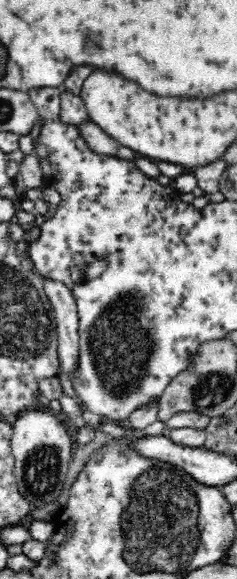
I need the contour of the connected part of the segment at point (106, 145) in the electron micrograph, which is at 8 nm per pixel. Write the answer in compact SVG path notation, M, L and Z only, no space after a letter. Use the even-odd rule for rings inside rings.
M90 118L79 124L78 129L93 152L119 157L119 159L129 159L131 161L135 161L138 157L130 148L123 146L119 141L111 138L111 136Z

